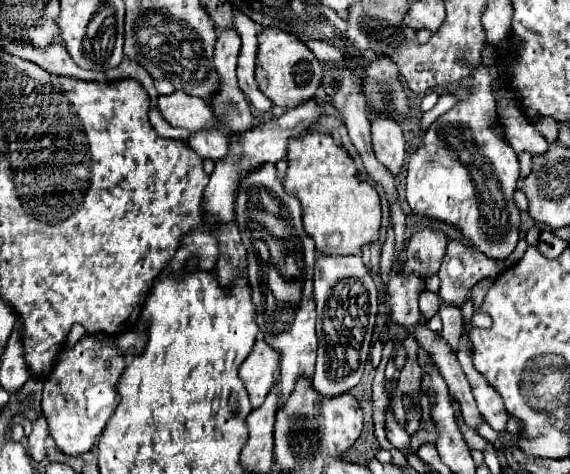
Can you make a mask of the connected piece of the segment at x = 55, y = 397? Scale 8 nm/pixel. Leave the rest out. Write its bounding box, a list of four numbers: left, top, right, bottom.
[43,335,125,455]

